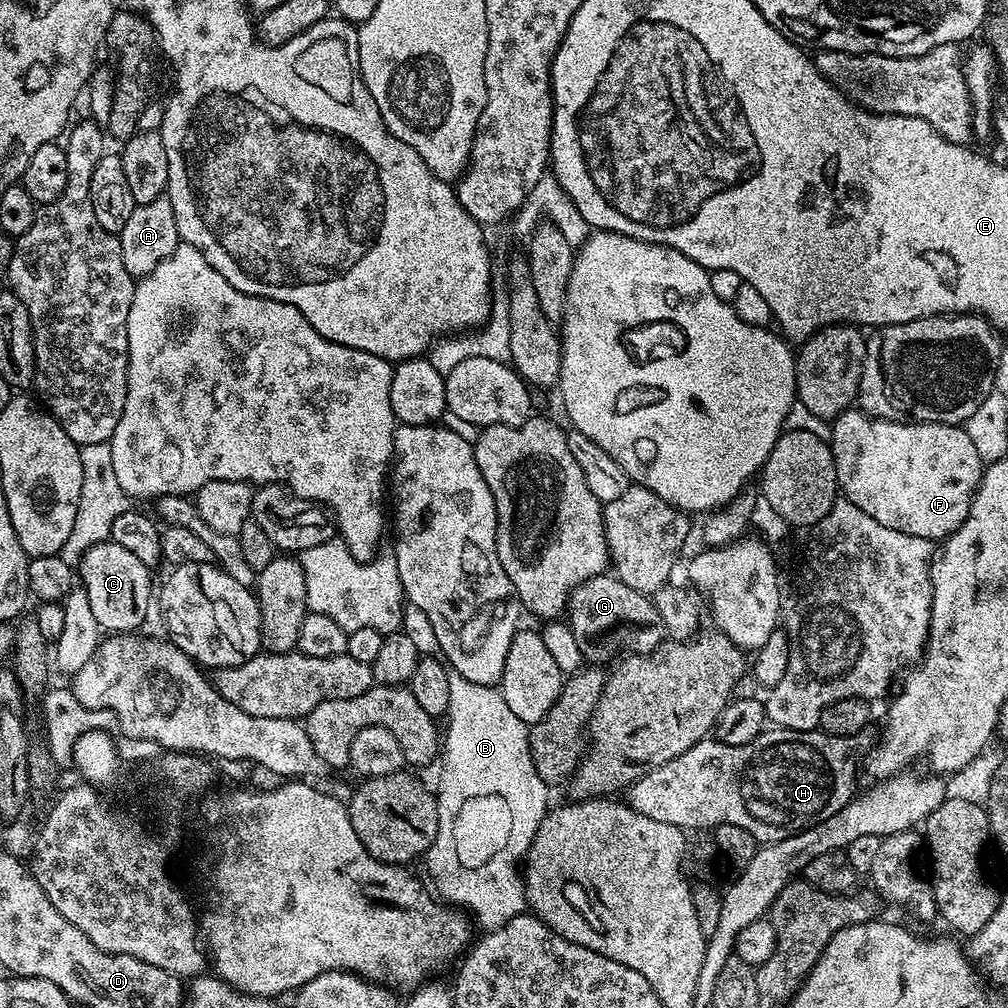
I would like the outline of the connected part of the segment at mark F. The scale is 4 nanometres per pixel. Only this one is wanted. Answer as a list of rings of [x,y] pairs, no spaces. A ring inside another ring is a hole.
[[[849,410],[831,421],[831,434],[839,491],[843,499],[854,502],[858,510],[866,510],[870,518],[882,522],[882,526],[890,526],[890,530],[902,530],[933,542],[947,540],[950,533],[962,526],[986,467],[970,442],[970,434],[966,434],[962,426],[878,420],[867,412]]]

